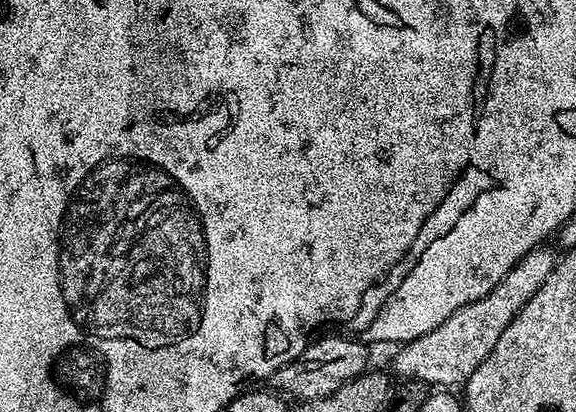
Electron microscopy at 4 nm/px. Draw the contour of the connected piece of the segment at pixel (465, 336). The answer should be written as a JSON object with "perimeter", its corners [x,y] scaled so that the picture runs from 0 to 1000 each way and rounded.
{"perimeter":[[[951,600],[922,604],[892,650],[878,658],[873,677],[842,721],[788,755],[788,765],[781,765],[781,774],[774,774],[760,794],[753,794],[753,803],[740,803],[740,813],[696,835],[689,845],[694,850],[681,867],[682,898],[679,896],[679,903],[682,908],[688,903],[694,920],[733,925],[743,939],[804,937],[806,927],[816,920],[816,910],[823,910],[823,900],[830,900],[830,891],[837,891],[837,881],[847,869],[851,852],[858,852],[865,823],[872,823],[872,803],[878,803],[884,784],[903,762],[905,745],[934,706],[934,697],[941,697],[941,687],[948,687],[948,667],[955,667],[955,658],[962,658],[967,631],[967,617],[958,617]]]}

